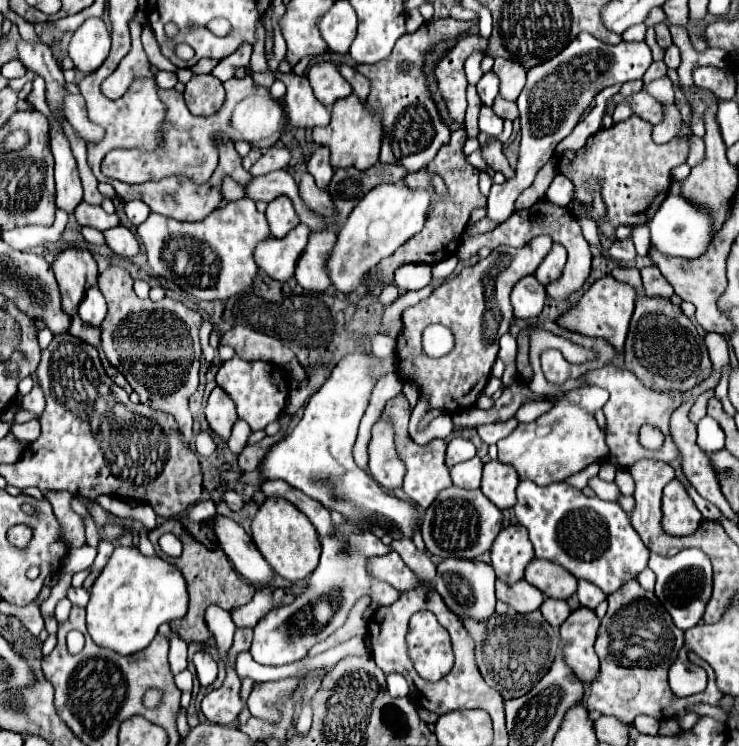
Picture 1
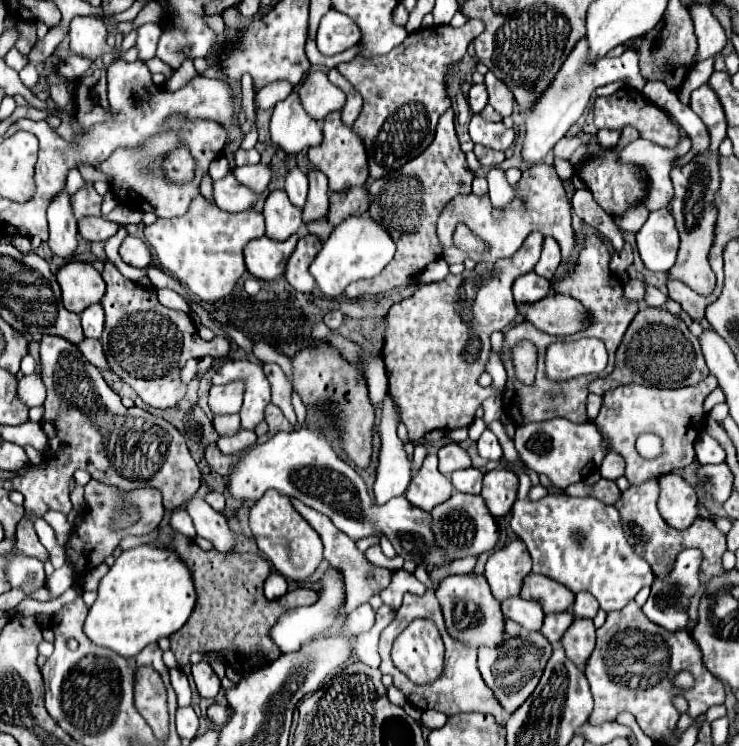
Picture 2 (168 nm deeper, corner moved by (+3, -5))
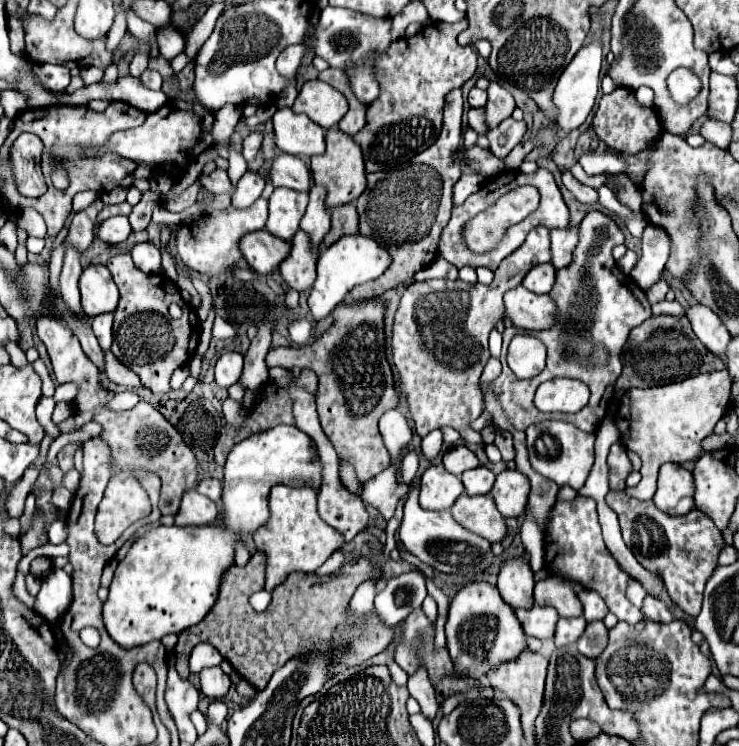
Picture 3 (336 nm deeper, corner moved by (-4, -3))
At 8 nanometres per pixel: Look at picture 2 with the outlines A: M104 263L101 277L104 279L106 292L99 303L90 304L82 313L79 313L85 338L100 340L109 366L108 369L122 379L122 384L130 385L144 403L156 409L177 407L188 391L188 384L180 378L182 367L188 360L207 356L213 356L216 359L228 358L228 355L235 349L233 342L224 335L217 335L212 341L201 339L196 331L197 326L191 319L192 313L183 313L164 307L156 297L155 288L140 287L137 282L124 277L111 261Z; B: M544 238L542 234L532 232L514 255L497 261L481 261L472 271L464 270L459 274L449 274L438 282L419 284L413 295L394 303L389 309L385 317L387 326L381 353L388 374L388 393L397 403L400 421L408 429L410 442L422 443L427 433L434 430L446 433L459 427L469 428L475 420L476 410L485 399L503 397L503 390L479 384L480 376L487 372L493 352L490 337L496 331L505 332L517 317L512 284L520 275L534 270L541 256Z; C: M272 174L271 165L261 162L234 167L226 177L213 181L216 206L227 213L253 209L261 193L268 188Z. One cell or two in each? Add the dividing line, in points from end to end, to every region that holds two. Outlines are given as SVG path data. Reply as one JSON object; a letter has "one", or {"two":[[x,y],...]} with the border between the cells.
{"A":{"two":[[99,301],[104,313],[103,329],[99,339]]},"B":"one","C":{"two":[[231,171],[240,182],[250,186],[260,194]]}}

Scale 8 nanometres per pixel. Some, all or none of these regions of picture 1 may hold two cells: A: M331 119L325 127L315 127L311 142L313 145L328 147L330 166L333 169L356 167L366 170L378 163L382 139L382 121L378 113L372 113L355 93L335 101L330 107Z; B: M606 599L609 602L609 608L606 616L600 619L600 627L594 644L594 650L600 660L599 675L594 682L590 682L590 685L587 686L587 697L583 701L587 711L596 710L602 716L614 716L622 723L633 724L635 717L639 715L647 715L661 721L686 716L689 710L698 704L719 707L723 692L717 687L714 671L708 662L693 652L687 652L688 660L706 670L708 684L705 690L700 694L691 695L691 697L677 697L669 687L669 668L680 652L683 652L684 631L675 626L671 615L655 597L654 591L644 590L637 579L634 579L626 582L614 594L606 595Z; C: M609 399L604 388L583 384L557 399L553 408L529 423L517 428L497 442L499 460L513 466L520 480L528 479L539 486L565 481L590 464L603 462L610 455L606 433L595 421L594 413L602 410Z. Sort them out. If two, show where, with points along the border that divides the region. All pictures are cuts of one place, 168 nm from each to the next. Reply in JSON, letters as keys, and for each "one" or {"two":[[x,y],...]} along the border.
{"A":"one","B":"one","C":"one"}

